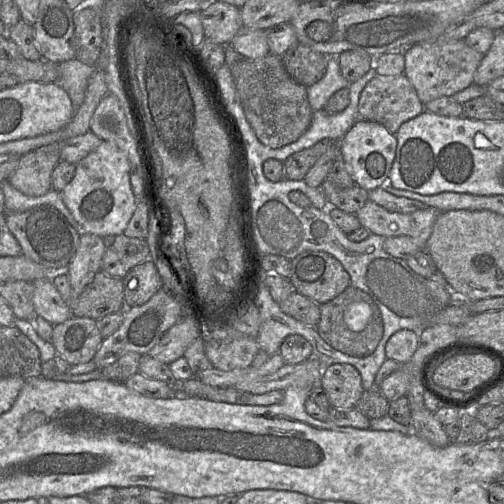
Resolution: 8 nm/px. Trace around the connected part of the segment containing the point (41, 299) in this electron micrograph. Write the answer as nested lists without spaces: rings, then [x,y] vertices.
[[[41,278],[32,283],[35,315],[52,325],[63,323],[73,316],[71,305],[61,297],[51,279]]]

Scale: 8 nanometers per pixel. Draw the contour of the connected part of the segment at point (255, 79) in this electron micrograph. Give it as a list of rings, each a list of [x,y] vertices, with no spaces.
[[[269,53],[256,60],[240,58],[230,66],[230,72],[245,117],[263,145],[273,149],[282,148],[298,140],[308,129],[313,111],[307,88],[289,76],[281,56]]]

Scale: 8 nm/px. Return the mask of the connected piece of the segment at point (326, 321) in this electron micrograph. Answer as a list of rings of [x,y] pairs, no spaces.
[[[349,286],[334,299],[319,305],[320,320],[316,330],[321,338],[334,350],[340,353],[353,353],[355,355],[365,356],[371,352],[370,359],[364,364],[376,366],[380,369],[386,358],[386,353],[382,352],[382,341],[380,348],[378,346],[373,352],[372,337],[377,337],[378,333],[378,306],[372,298],[364,291]]]

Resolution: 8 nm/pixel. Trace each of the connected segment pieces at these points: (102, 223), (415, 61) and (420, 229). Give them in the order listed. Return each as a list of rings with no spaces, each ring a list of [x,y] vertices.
[[[102,141],[76,164],[73,179],[60,195],[77,223],[79,235],[89,233],[105,237],[122,234],[137,206],[127,156],[115,144],[107,141]]]
[[[440,39],[414,44],[403,56],[404,75],[415,88],[423,104],[442,96],[453,96],[473,84],[474,74],[484,57],[468,46],[465,40]]]
[[[368,199],[354,215],[370,234],[385,238],[407,236],[425,249],[440,213],[441,211],[434,208],[408,214],[391,212]]]

